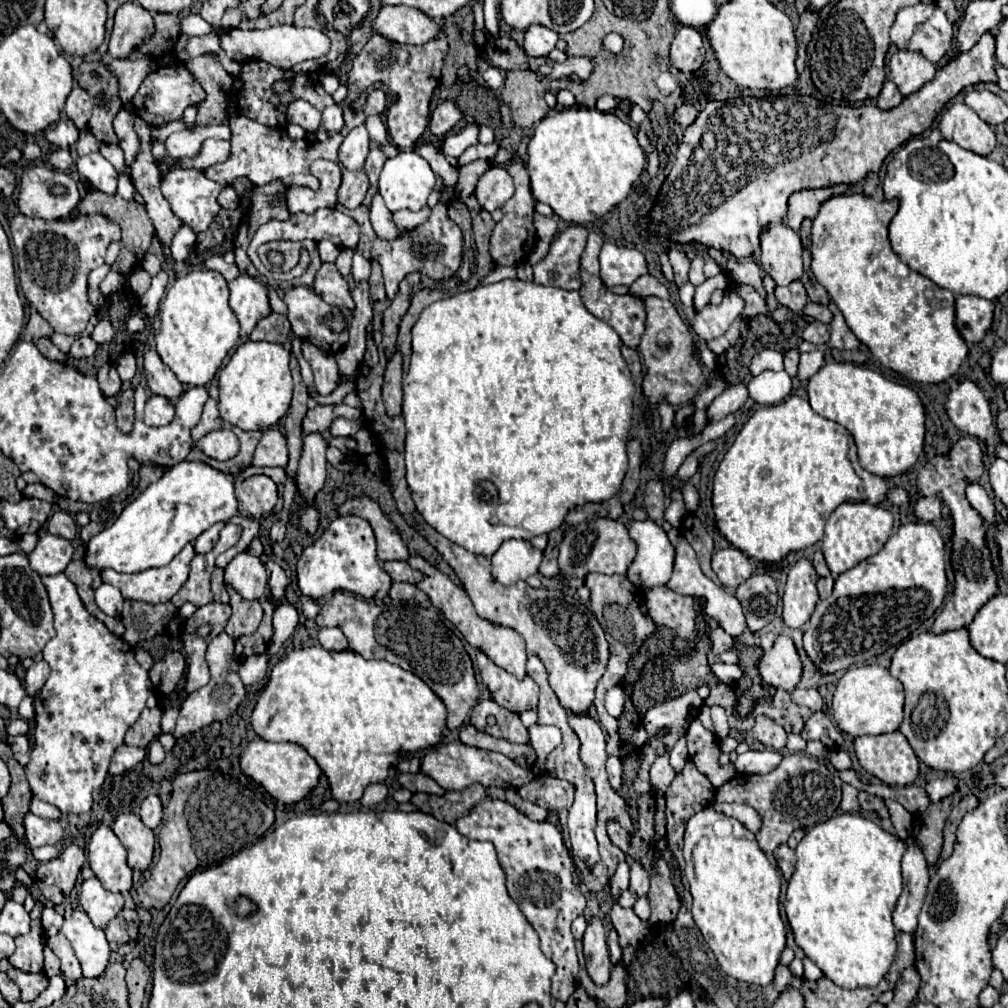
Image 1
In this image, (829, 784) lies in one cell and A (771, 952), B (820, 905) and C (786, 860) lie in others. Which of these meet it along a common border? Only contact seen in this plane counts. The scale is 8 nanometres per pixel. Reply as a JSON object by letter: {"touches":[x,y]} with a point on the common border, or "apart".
{"A":{"touches":[760,847]},"B":{"touches":[822,821]},"C":{"touches":[777,847]}}

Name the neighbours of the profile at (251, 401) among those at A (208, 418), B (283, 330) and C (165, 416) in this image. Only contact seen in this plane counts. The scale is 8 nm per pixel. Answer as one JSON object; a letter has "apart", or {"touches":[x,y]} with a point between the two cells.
{"A":{"touches":[220,415]},"B":{"touches":[267,341]},"C":"apart"}

